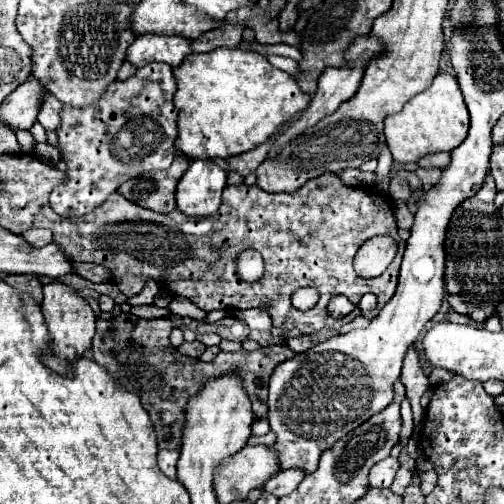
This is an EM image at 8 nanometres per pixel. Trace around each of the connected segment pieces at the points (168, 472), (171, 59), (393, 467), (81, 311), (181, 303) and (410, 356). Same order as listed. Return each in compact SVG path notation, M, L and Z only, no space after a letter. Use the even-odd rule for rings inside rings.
M160 450L158 452L158 466L162 470L164 476L168 476L170 480L176 480L176 462L178 462L180 454L178 450Z
M142 34L128 48L126 60L132 62L136 68L142 68L148 62L164 62L176 68L182 62L182 56L188 56L188 52L192 52L190 44L192 42L184 36Z
M384 458L380 460L376 466L372 466L370 470L370 486L372 488L390 488L392 480L394 480L394 474L396 470L400 468L400 462L398 458Z
M60 282L44 286L42 314L48 326L48 340L52 346L52 354L44 358L44 364L50 370L56 370L56 374L68 374L68 362L72 362L72 358L78 358L80 354L86 354L92 346L92 338L96 332L96 316L88 302L74 292L74 288Z
M172 298L172 302L168 304L168 310L174 316L180 316L180 318L190 316L194 320L204 320L204 314L206 314L204 310L200 310L198 306L194 306L188 298Z
M416 346L408 348L408 354L404 356L404 366L402 366L402 376L400 380L406 386L406 396L412 404L412 412L414 412L414 424L420 426L425 419L425 410L420 406L420 398L422 394L428 390L428 376L420 364L420 352Z

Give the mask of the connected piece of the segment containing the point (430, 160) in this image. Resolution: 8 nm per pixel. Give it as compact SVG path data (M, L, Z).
M446 152L428 154L428 156L418 160L418 166L420 168L444 168L444 166L448 166L448 160L450 160L450 156Z

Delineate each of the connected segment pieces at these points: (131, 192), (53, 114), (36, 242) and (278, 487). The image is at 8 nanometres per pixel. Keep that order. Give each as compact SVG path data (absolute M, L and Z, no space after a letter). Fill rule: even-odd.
M176 154L168 170L152 170L138 178L132 178L120 186L120 194L142 208L154 212L172 212L176 208L174 192L182 174L188 170L190 160Z
M44 94L44 102L40 104L38 122L46 130L58 130L58 126L60 126L60 116L58 116L60 110L62 110L62 102L58 98L52 98L52 94Z
M28 230L22 236L26 238L26 242L30 246L36 246L36 248L42 248L42 246L52 242L52 232L50 230Z
M280 470L274 478L270 478L264 484L264 490L270 492L270 494L274 494L276 498L282 498L288 492L292 492L302 478L304 478L304 474L300 474L298 470Z

